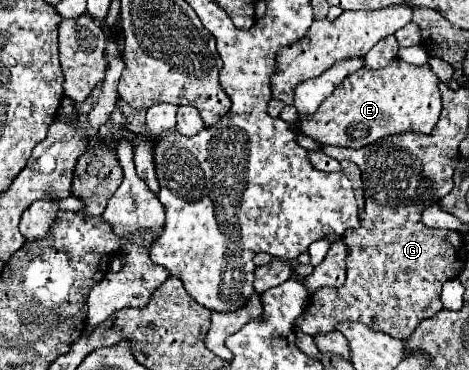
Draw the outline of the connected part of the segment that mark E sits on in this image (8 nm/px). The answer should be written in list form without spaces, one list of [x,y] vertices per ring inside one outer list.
[[[394,59],[384,69],[362,67],[348,75],[310,117],[302,117],[300,131],[318,143],[360,149],[394,133],[432,133],[440,109],[442,101],[438,93],[438,77],[434,77],[428,65],[420,67]]]

